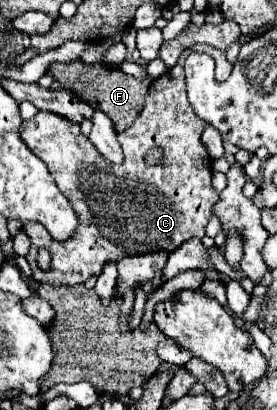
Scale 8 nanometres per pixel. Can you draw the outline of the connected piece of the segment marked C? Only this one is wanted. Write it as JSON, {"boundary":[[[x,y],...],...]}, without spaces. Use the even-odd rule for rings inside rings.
{"boundary":[[[191,49],[185,50],[176,68],[170,68],[152,82],[144,110],[134,124],[118,136],[124,148],[124,162],[118,166],[102,160],[94,144],[82,136],[80,126],[62,120],[62,116],[38,112],[32,120],[22,122],[22,140],[48,164],[60,192],[72,200],[80,218],[78,232],[62,244],[50,240],[50,234],[40,223],[24,224],[24,232],[30,238],[26,260],[34,272],[34,280],[54,286],[74,286],[90,276],[98,276],[104,264],[118,262],[124,256],[160,250],[174,252],[190,238],[204,238],[218,194],[210,184],[212,164],[200,140],[208,122],[194,112],[186,98],[184,60],[190,53]],[[150,146],[162,146],[166,158],[162,166],[146,166],[144,156]],[[38,248],[46,248],[52,254],[50,272],[42,272],[36,266]]]}

